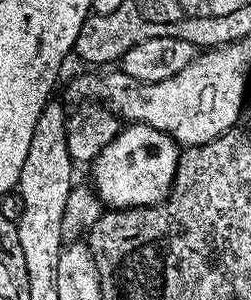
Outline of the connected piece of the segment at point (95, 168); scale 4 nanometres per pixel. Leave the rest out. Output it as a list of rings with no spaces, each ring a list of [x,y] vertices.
[[[128,124],[90,163],[90,182],[105,207],[130,210],[133,206],[159,206],[172,191],[181,147],[158,128]]]

